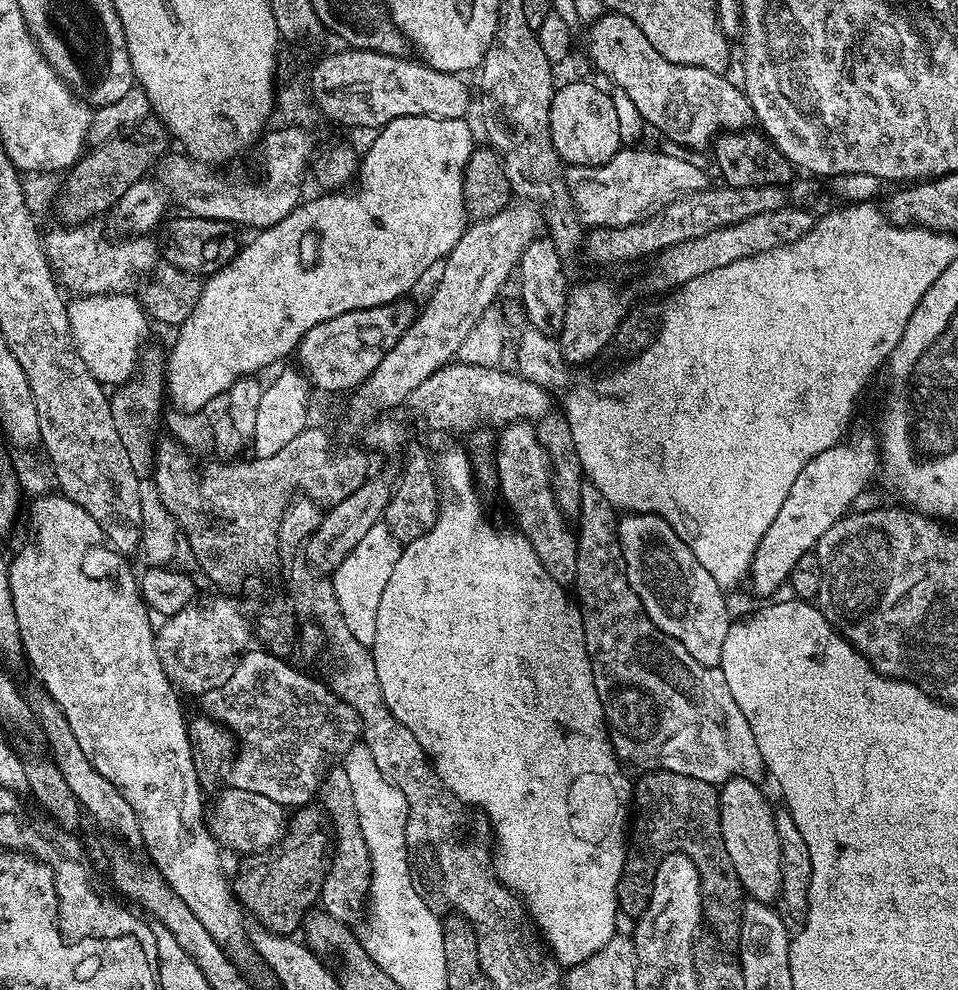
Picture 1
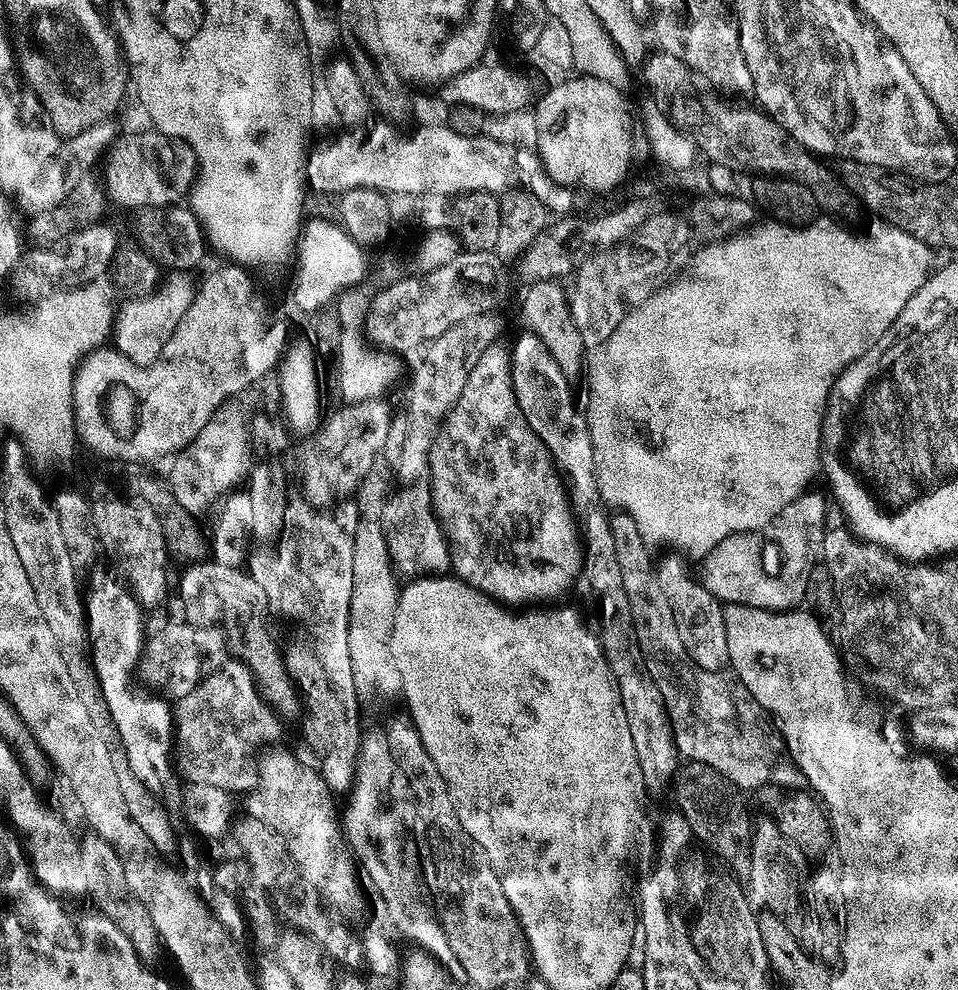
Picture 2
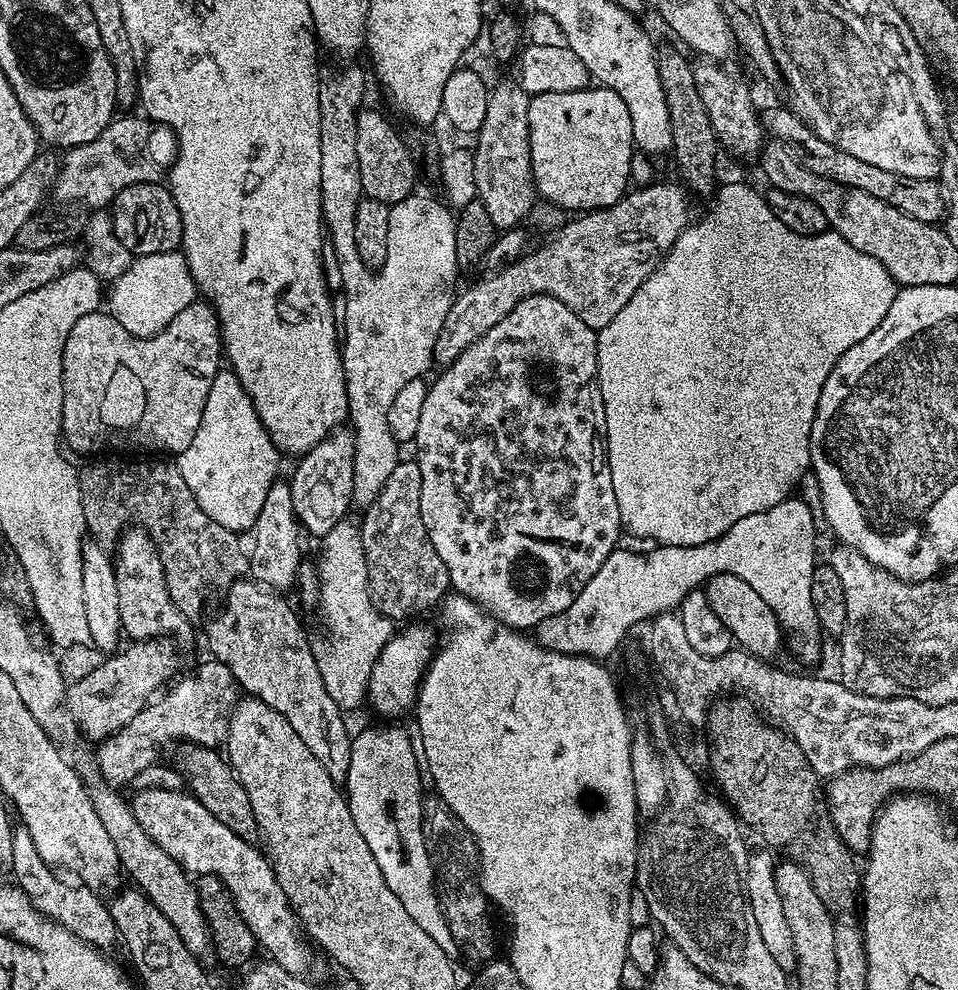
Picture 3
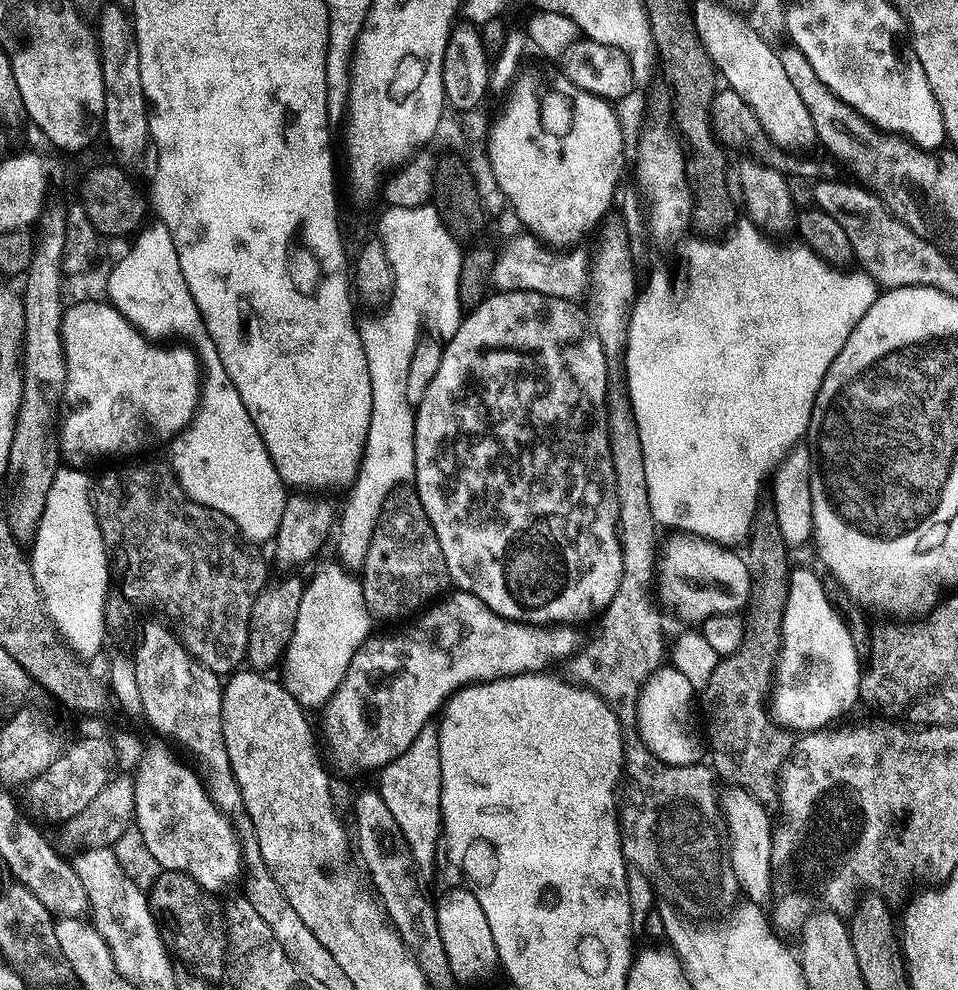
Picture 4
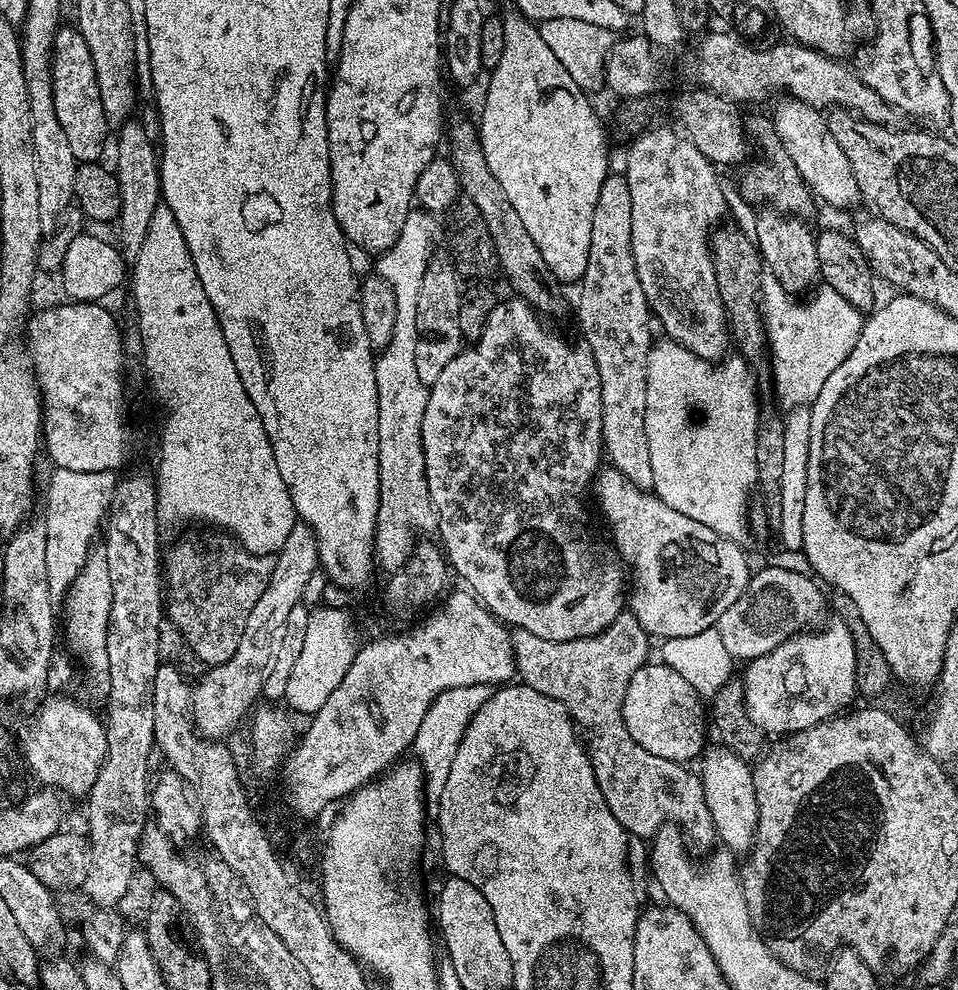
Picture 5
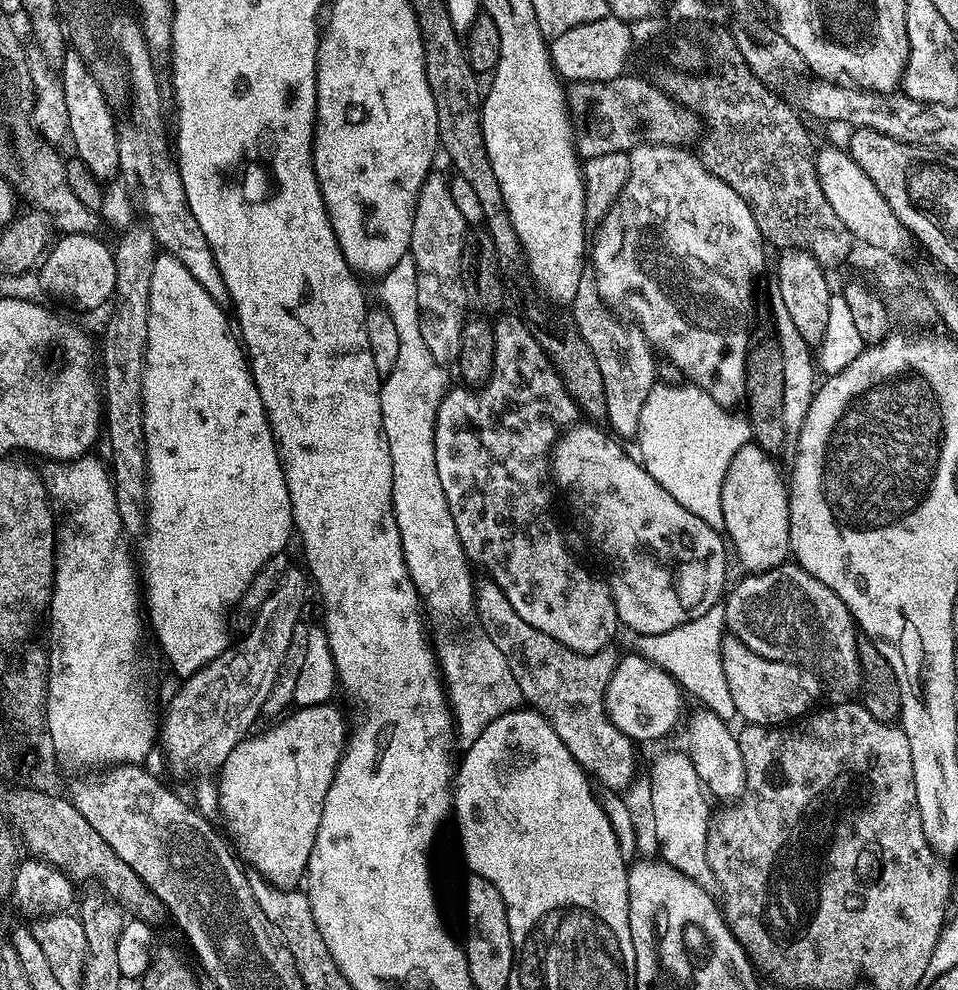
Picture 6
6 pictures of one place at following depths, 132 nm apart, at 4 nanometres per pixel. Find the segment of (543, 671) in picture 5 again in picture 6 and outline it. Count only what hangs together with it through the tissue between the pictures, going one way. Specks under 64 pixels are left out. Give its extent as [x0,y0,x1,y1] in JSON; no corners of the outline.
[474,579,636,790]

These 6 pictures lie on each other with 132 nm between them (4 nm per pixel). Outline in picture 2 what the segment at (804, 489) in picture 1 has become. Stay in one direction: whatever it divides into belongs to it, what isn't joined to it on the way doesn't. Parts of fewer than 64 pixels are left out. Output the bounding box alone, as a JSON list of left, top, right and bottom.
[699,490,827,610]

